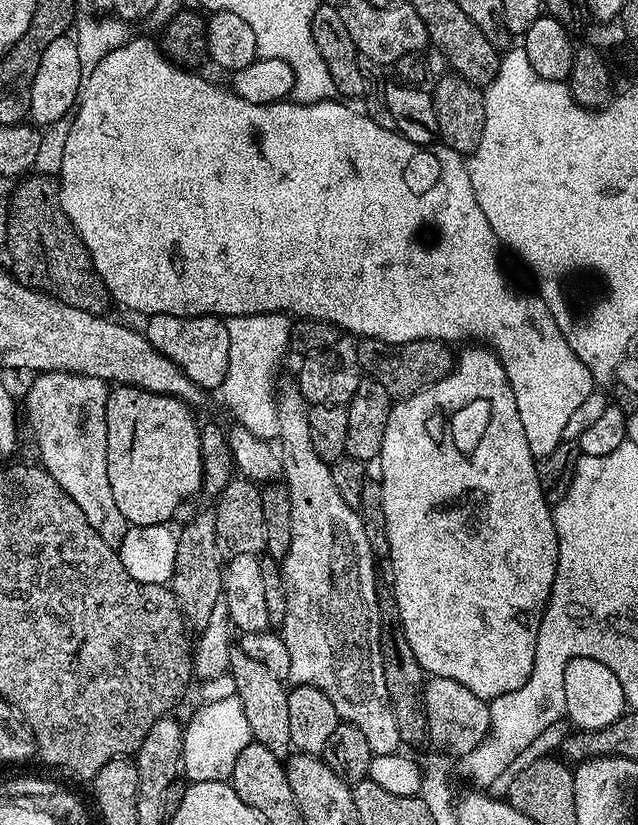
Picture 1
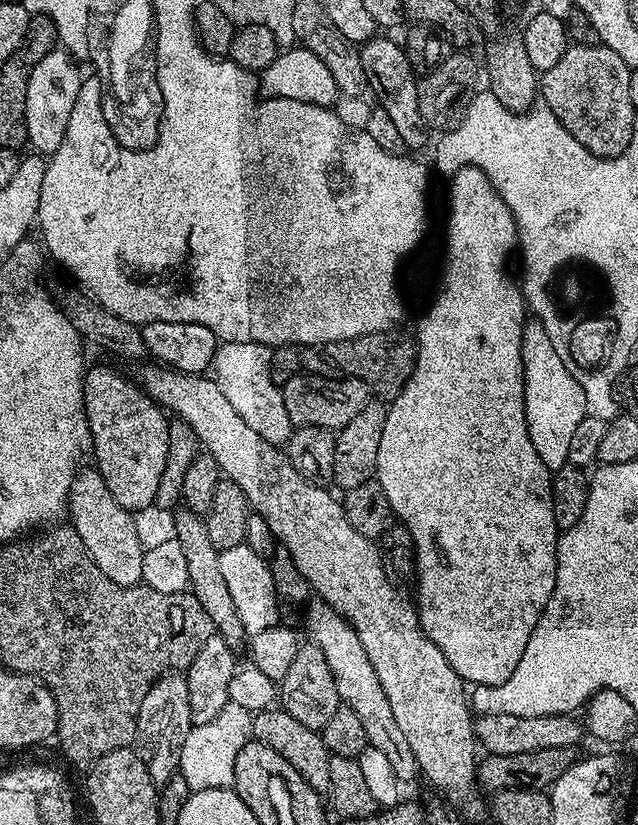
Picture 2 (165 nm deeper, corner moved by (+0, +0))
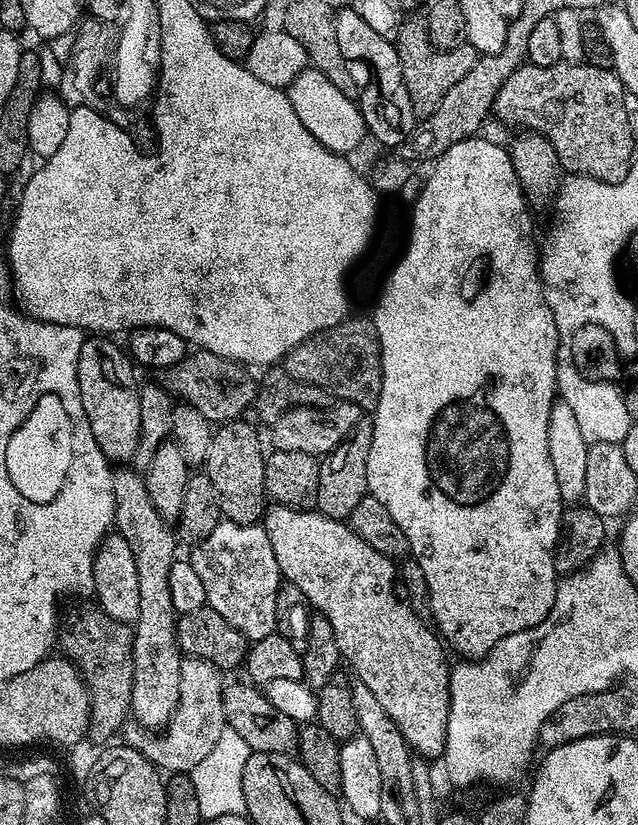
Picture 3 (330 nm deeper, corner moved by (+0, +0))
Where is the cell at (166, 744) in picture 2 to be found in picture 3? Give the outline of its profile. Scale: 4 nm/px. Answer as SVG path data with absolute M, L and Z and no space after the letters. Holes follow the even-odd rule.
M117 467L112 474L112 489L114 528L119 536L126 538L126 546L130 546L134 566L138 569L138 618L132 633L134 678L130 716L145 730L163 730L178 706L182 682L182 653L176 631L178 614L170 598L170 566L178 559L178 536L173 525L154 510L150 490L146 490L143 475L135 468Z

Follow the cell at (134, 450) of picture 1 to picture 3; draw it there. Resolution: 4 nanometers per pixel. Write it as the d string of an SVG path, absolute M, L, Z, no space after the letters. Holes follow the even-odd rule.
M92 334L85 339L76 363L78 390L86 418L90 422L90 430L94 434L94 442L98 442L104 457L110 462L128 462L136 453L140 441L140 390L133 361L127 351L121 345L119 348L112 340L115 339L104 334Z

